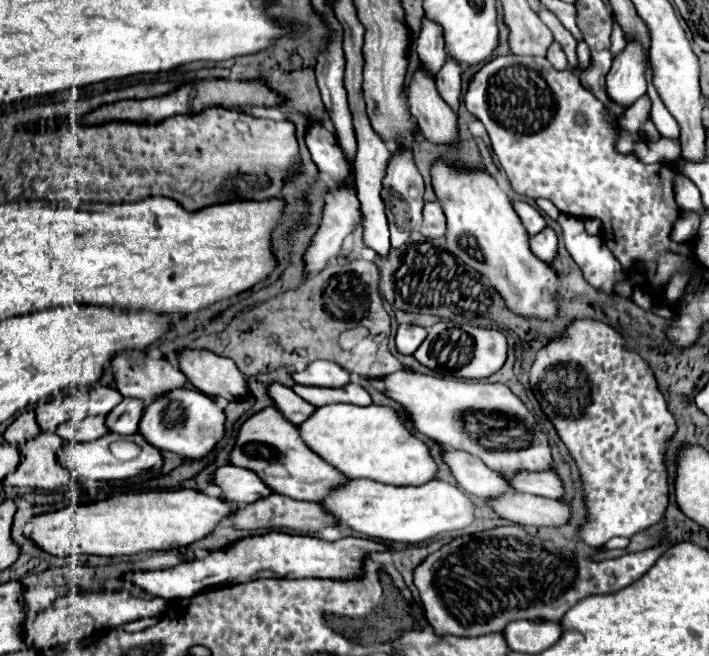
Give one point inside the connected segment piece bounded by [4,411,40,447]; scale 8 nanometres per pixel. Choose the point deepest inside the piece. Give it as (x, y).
(17, 433)

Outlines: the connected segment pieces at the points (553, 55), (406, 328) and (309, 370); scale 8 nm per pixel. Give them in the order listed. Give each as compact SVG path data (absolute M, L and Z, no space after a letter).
M554 43L550 49L548 49L548 61L556 67L556 69L566 69L568 67L568 61L566 61L566 55L562 51L562 47L558 43Z
M400 325L396 333L396 347L404 355L412 355L426 337L426 329L420 325Z
M314 361L304 371L294 373L292 379L298 385L312 387L344 387L350 383L350 373L332 361Z

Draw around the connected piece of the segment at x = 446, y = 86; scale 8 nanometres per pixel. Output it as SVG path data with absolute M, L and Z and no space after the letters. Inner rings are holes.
M448 57L444 69L440 69L440 73L436 75L436 89L440 97L448 103L448 107L454 109L454 113L458 113L460 107L460 85L462 85L460 71L462 71L460 65Z

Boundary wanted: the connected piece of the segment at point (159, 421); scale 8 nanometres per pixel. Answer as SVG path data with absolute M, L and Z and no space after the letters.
M174 389L148 405L140 421L140 433L148 443L160 451L170 451L182 459L202 459L206 457L224 437L226 417L216 407L216 401L196 389Z

